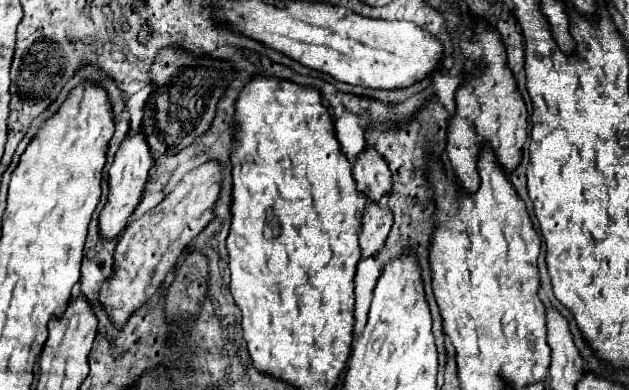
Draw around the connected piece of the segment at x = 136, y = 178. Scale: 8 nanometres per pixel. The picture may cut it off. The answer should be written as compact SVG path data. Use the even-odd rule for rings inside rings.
M137 129L125 137L125 141L121 143L121 147L115 155L115 161L109 169L109 195L107 195L107 203L105 203L103 211L99 213L99 237L101 239L115 239L125 231L131 213L135 211L135 207L141 201L151 165L153 163L151 163L151 157L147 155L147 143L143 143L143 139L139 139L139 129Z

